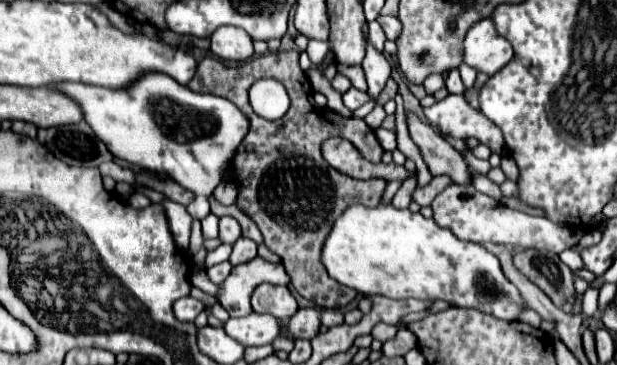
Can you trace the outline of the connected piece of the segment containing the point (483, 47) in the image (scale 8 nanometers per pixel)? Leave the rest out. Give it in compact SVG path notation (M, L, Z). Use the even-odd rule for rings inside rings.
M489 17L481 19L467 31L467 37L465 37L467 65L487 75L495 75L511 59L513 59L511 43L495 31L493 21Z

